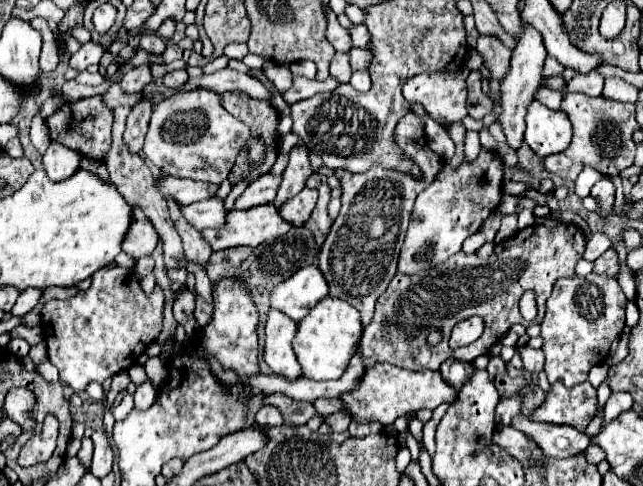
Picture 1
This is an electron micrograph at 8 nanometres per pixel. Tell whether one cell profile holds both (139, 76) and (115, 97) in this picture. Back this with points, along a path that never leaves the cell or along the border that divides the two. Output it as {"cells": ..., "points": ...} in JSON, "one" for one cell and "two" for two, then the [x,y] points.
{"cells":"two","points":[[119,82],[119,84],[122,86],[122,89],[126,93],[137,93],[140,91],[143,91],[145,93]]}

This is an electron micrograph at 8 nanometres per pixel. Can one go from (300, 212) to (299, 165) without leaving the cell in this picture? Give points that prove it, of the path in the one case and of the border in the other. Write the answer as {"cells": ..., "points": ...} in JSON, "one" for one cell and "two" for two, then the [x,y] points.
{"cells":"two","points":[[280,212],[282,205],[285,205],[286,201],[293,200],[306,186]]}

